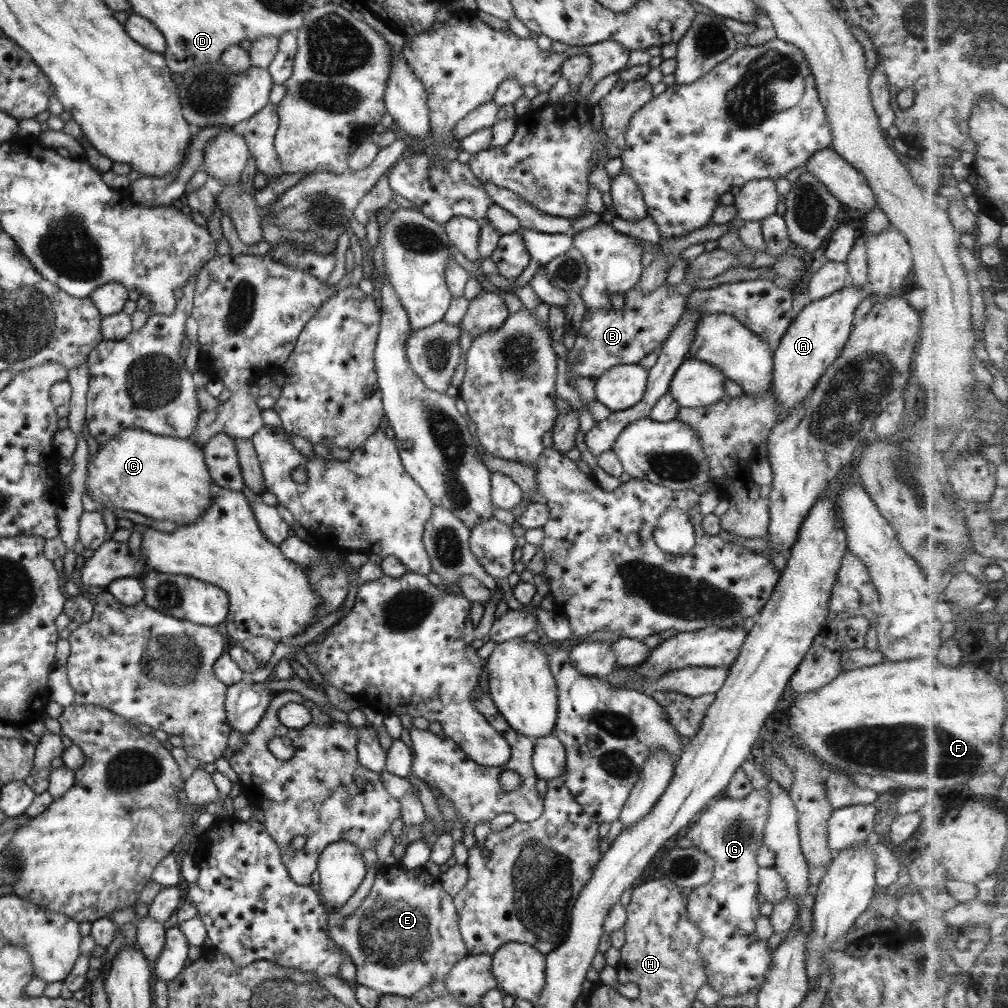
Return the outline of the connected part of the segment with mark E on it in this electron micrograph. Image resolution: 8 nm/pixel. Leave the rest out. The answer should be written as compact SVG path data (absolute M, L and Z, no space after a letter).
M383 865L377 870L369 894L359 907L347 916L337 911L327 911L327 931L329 939L353 963L355 983L382 994L392 994L410 998L433 980L442 980L450 968L468 955L459 934L457 912L452 898L443 892L438 878L433 878L423 867L401 874Z

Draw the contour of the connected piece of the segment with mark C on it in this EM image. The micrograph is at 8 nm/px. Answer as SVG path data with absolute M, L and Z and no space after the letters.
M125 429L99 446L92 459L87 460L85 486L91 499L119 510L131 510L151 520L167 520L177 527L191 525L212 503L211 484L204 464L202 450L191 440L153 435L141 429Z

